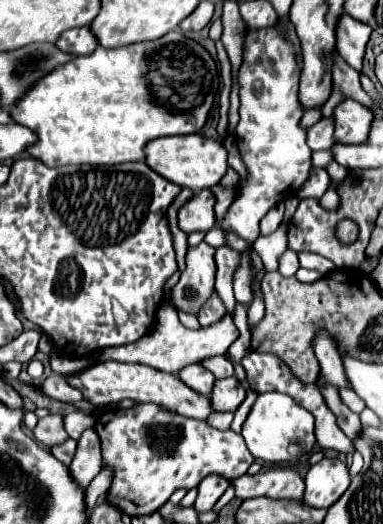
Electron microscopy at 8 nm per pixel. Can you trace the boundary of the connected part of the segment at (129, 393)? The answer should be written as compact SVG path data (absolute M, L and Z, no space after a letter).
M104 361L104 363L90 365L88 369L84 369L84 373L72 373L72 377L66 377L66 381L70 387L78 389L84 395L84 399L88 403L92 403L94 407L106 407L106 405L116 405L122 399L134 399L134 401L142 401L142 403L156 403L156 405L162 405L180 415L202 419L202 421L206 421L214 413L210 397L204 397L204 395L196 393L194 389L190 389L188 385L184 385L180 381L180 377L176 377L172 373L158 371L148 365Z

